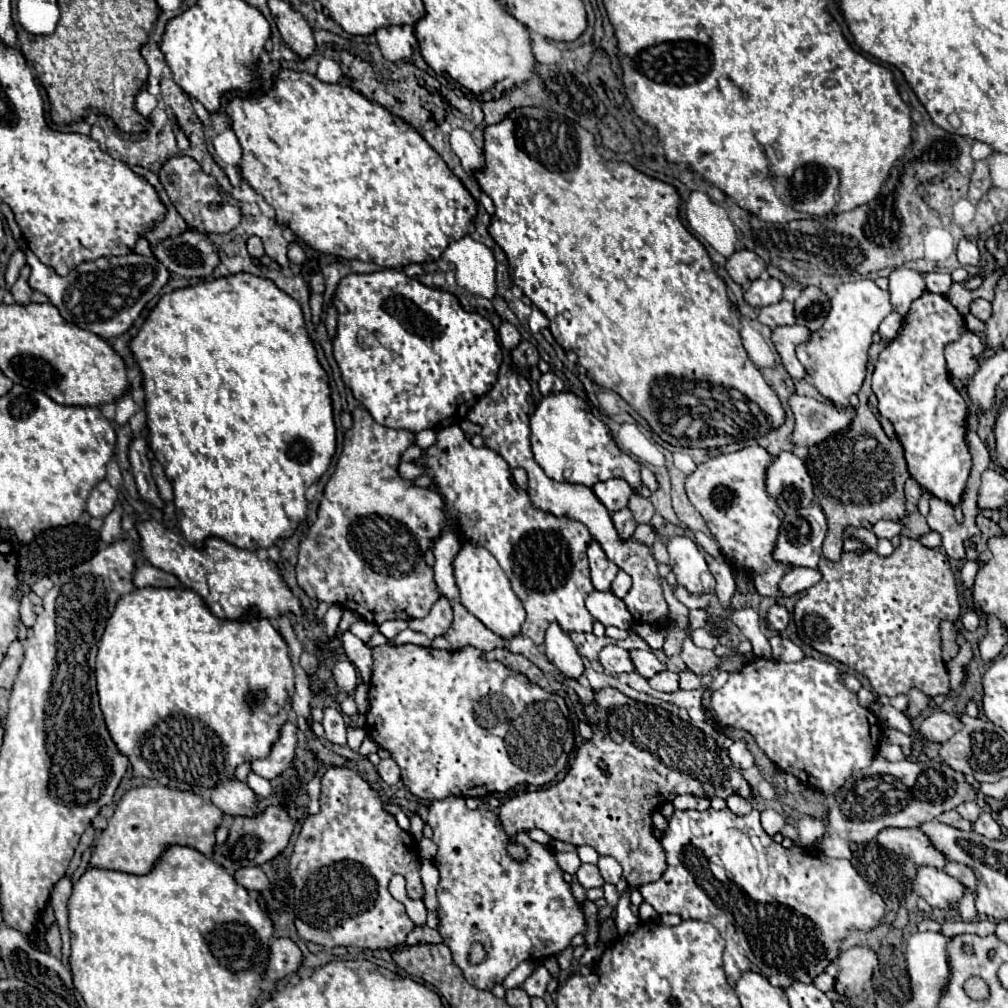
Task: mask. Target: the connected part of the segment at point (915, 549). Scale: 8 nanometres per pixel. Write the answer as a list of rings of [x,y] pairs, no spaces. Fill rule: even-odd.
[[[901,536],[901,544],[899,548],[893,550],[891,556],[883,558],[879,556],[875,550],[863,550],[861,554],[857,552],[843,552],[841,560],[839,562],[831,562],[827,558],[821,558],[819,562],[819,570],[823,574],[821,582],[817,582],[815,586],[811,586],[803,598],[799,598],[799,602],[795,604],[795,624],[797,624],[797,634],[799,638],[813,646],[817,652],[833,658],[833,660],[839,660],[847,666],[851,666],[853,670],[865,674],[873,686],[873,690],[877,694],[883,694],[883,696],[897,696],[897,694],[907,694],[907,690],[911,690],[913,686],[923,690],[927,696],[937,696],[937,694],[949,694],[949,674],[947,674],[947,668],[943,664],[943,658],[941,658],[941,634],[939,634],[939,622],[941,620],[957,620],[959,618],[959,592],[957,592],[957,584],[955,584],[955,574],[951,570],[951,564],[949,564],[949,558],[933,548],[927,548],[923,546],[919,540],[911,540],[907,536]]]

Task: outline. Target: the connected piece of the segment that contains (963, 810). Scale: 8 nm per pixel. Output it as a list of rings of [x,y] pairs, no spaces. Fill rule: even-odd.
[[[965,802],[965,804],[957,806],[957,812],[959,812],[963,818],[967,818],[969,822],[975,822],[975,820],[979,818],[979,814],[981,814],[981,808],[977,806],[977,802]]]

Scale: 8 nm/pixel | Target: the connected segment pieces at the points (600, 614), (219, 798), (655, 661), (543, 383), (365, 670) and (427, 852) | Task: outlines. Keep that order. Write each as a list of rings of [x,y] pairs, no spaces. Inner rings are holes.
[[[593,590],[587,596],[587,610],[593,614],[595,620],[599,620],[605,626],[617,626],[623,630],[631,630],[633,618],[621,598],[617,598],[613,592],[599,592]]]
[[[229,780],[217,786],[217,790],[211,790],[213,804],[229,816],[255,816],[257,808],[257,796],[253,790],[249,790],[247,784],[239,780]]]
[[[633,650],[631,652],[631,658],[633,658],[633,664],[635,664],[635,670],[643,678],[651,678],[657,672],[663,672],[665,670],[665,664],[651,650]]]
[[[547,372],[547,374],[543,374],[541,380],[539,380],[539,390],[541,390],[543,396],[563,392],[563,380],[557,378],[553,372]]]
[[[345,632],[345,634],[341,636],[341,642],[343,642],[343,646],[345,646],[347,658],[349,658],[358,669],[362,681],[370,683],[373,666],[371,646],[365,644],[363,640],[359,640],[357,636],[353,636],[351,632]]]
[[[421,838],[419,840],[419,854],[421,854],[421,858],[431,860],[435,856],[435,852],[437,852],[437,846],[435,846],[435,842],[431,838]]]

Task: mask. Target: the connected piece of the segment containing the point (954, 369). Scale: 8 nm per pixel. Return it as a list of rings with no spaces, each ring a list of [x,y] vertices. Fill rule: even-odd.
[[[967,332],[957,342],[947,344],[945,358],[947,358],[949,374],[961,380],[973,378],[975,372],[979,370],[979,356],[983,356],[983,352],[985,352],[985,344],[973,332]]]

